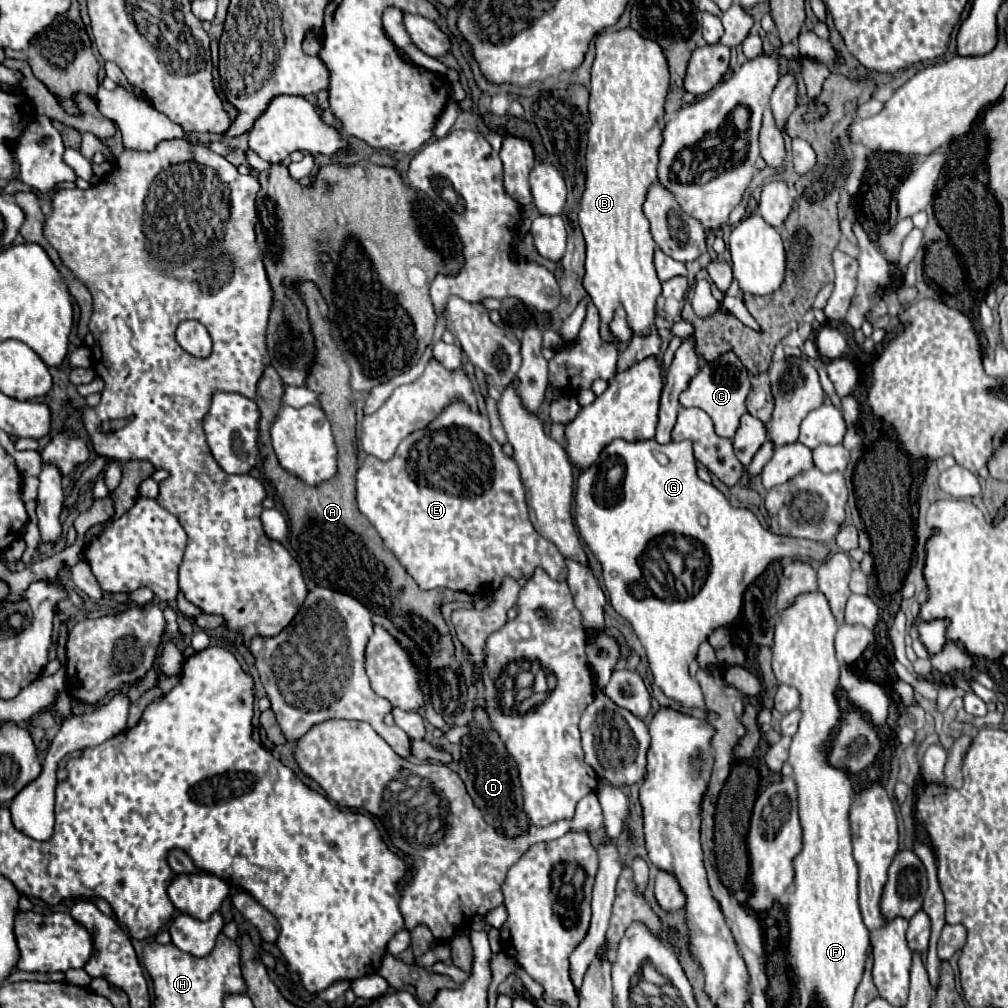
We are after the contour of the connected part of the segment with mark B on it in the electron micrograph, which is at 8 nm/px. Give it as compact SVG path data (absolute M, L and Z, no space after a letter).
M635 28L621 32L603 32L597 42L597 56L591 68L591 128L587 144L587 182L581 198L579 226L587 242L587 262L583 286L591 296L591 302L601 314L601 336L611 340L607 324L613 318L615 308L621 304L627 312L627 322L633 334L647 334L655 318L655 300L661 294L661 282L653 268L655 242L649 232L649 220L643 214L643 202L647 188L657 180L659 148L665 128L665 96L669 92L669 66L663 48L649 38L643 38Z

